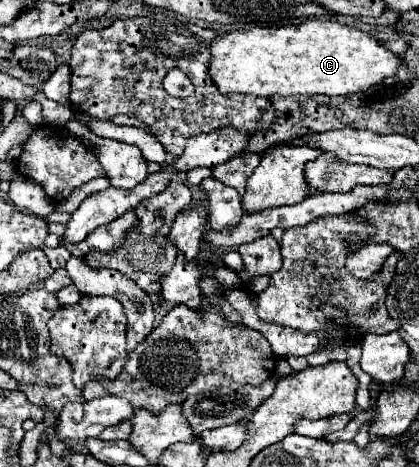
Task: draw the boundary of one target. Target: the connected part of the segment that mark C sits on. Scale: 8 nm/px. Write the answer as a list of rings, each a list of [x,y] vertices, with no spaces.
[[[308,19],[302,25],[290,25],[290,27],[252,27],[252,29],[238,29],[238,31],[230,31],[224,33],[220,37],[216,37],[216,41],[212,41],[210,45],[210,63],[208,63],[208,75],[212,79],[212,83],[218,87],[220,93],[250,93],[256,97],[290,97],[290,95],[350,95],[350,93],[360,93],[370,89],[372,85],[380,83],[386,77],[396,75],[398,67],[400,67],[400,57],[390,53],[388,49],[384,49],[384,45],[380,45],[372,35],[362,33],[358,29],[334,23],[334,21],[320,21],[320,19]]]

